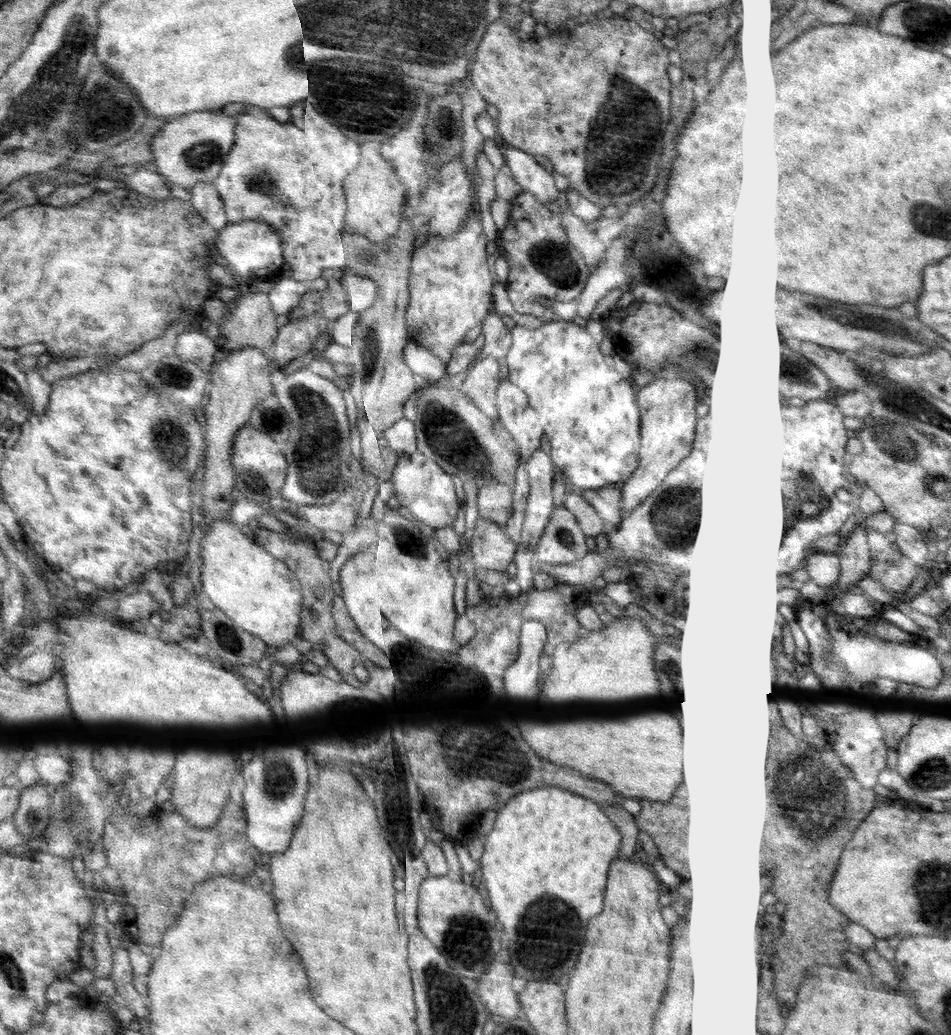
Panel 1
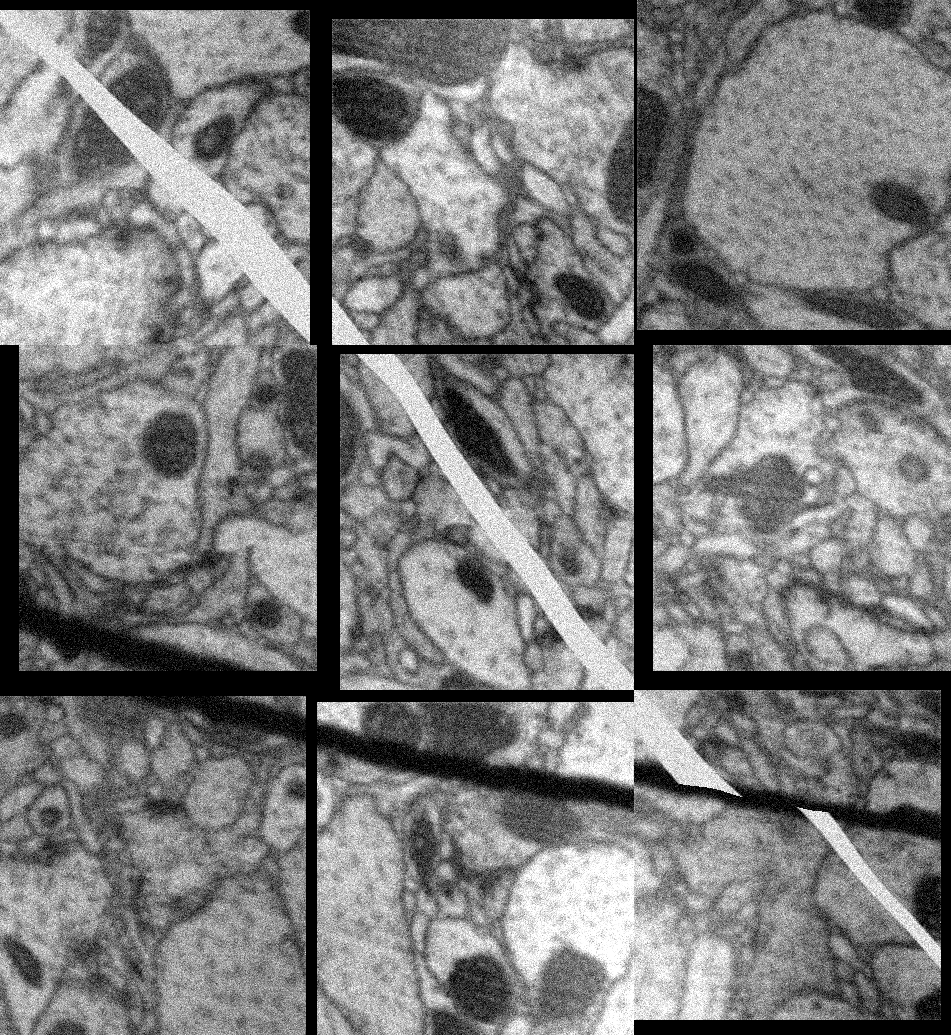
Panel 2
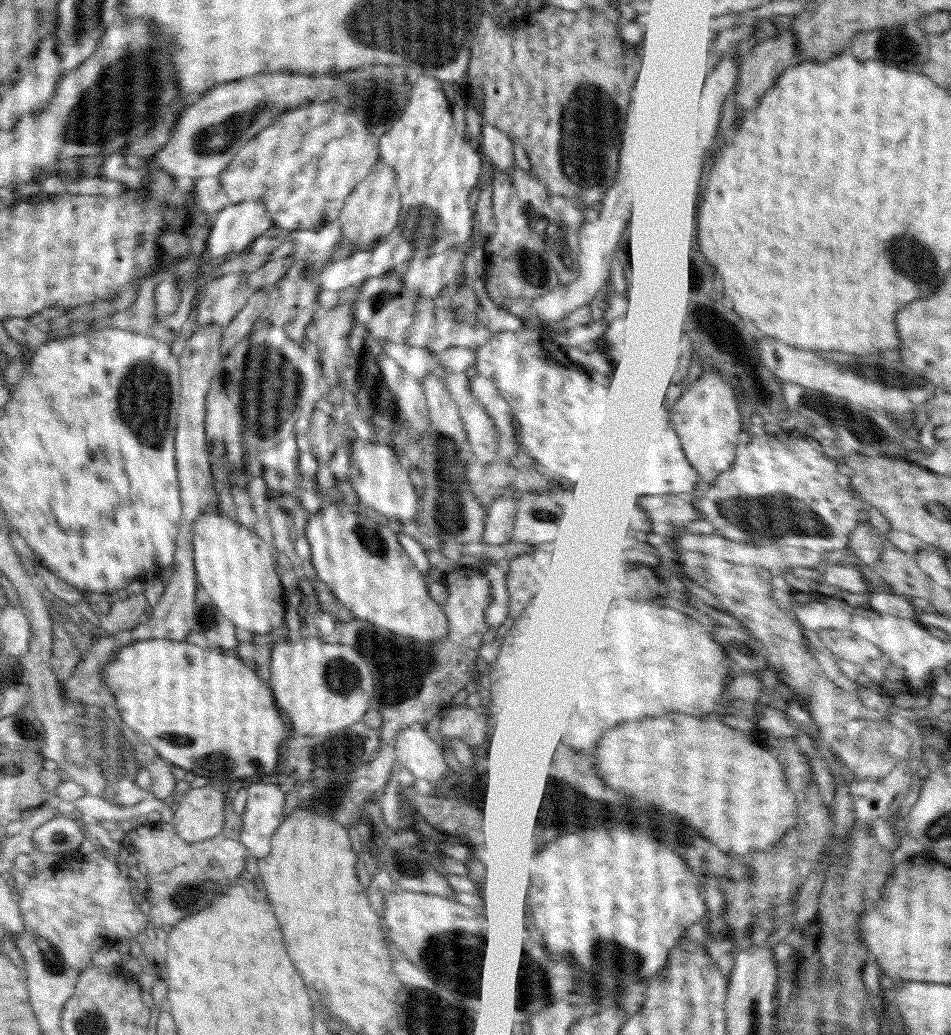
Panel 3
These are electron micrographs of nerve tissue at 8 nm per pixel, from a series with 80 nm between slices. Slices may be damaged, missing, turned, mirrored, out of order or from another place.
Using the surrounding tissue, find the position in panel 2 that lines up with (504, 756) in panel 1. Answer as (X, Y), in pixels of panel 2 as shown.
(544, 817)

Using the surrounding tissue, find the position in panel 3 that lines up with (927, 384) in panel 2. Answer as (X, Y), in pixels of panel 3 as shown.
(926, 440)

